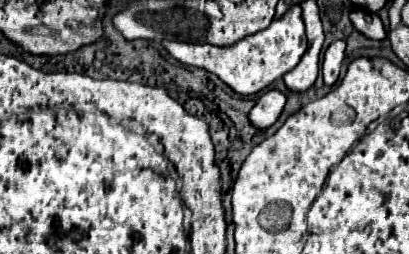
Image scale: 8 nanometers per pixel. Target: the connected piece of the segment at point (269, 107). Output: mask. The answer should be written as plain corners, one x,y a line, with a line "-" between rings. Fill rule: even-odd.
268,90
266,94
260,96
260,100
256,102
256,106
250,110
250,124
264,130
270,128
282,114
286,104
286,96
278,90

